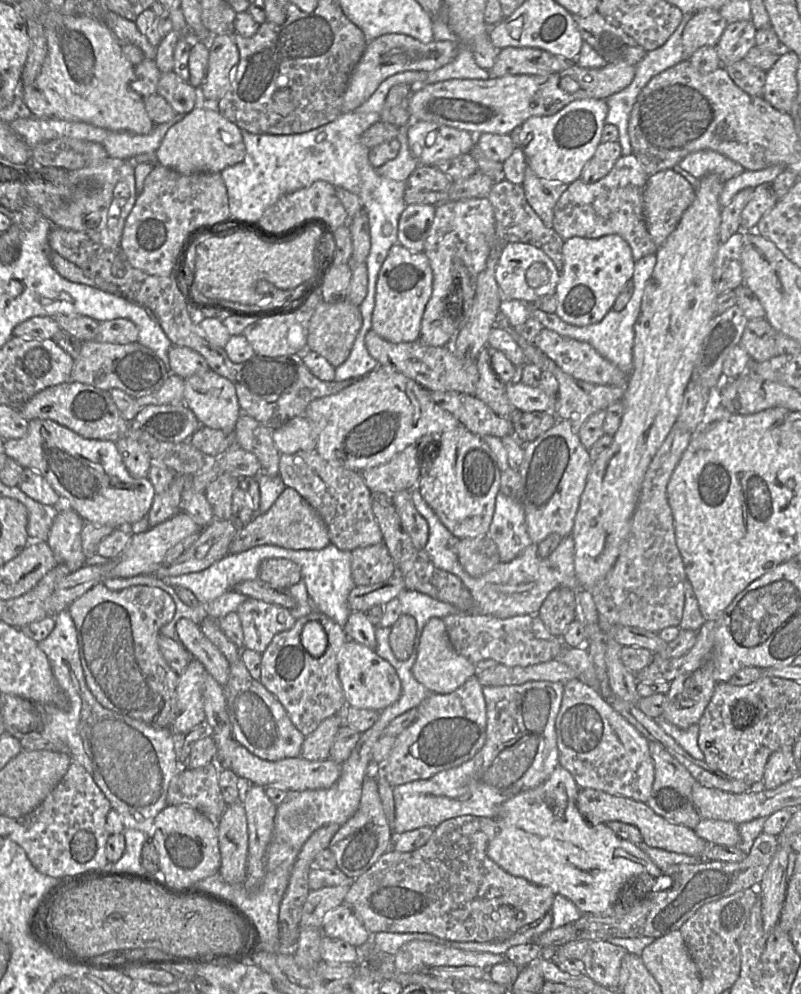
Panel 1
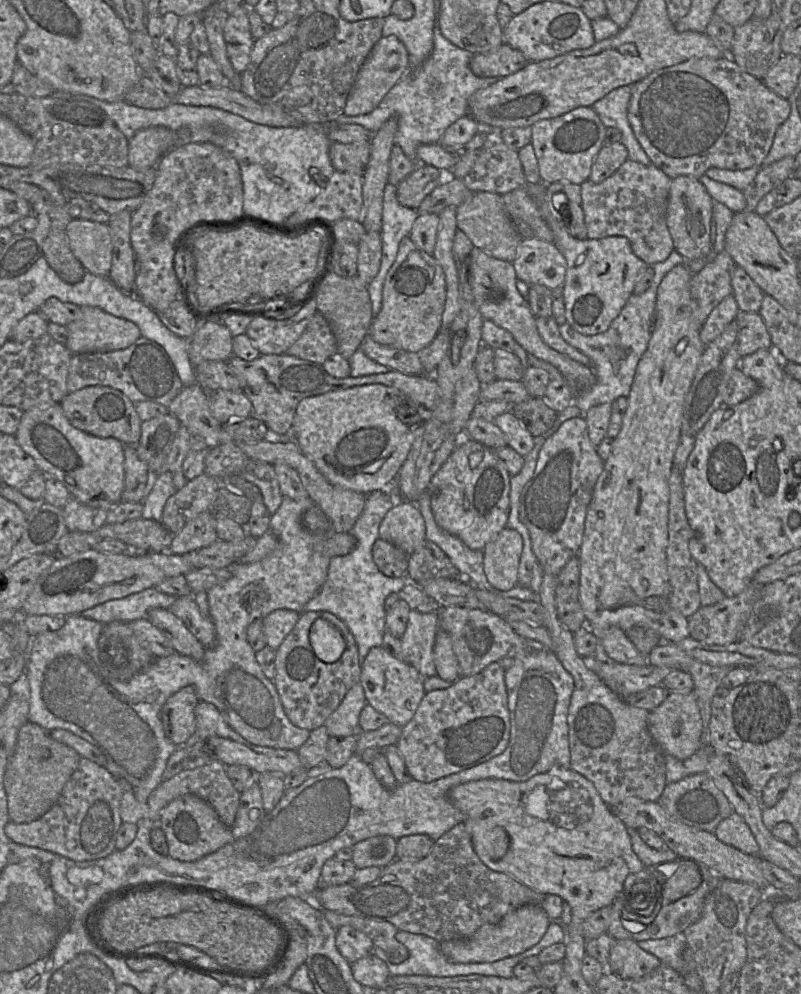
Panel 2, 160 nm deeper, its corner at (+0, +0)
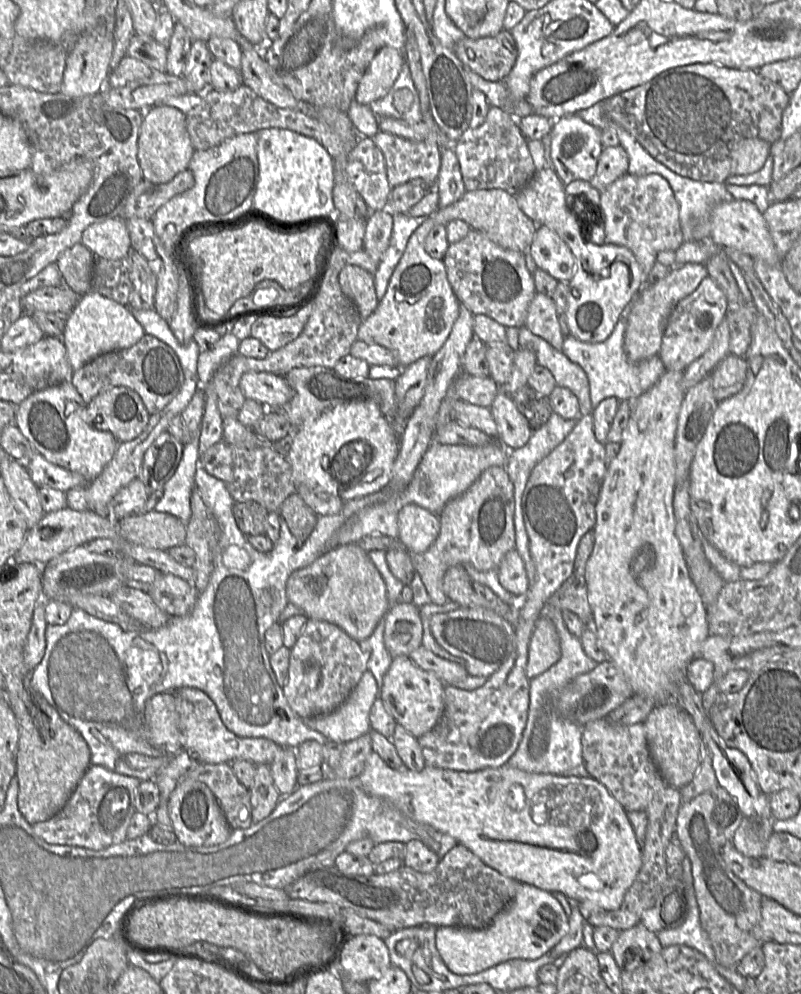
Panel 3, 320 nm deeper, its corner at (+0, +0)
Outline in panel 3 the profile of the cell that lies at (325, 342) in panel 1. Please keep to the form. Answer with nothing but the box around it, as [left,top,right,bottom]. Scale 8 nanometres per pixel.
[338,265,379,321]

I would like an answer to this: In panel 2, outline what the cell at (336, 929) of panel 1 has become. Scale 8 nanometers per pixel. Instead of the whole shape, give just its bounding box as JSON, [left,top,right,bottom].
[336,925,373,963]

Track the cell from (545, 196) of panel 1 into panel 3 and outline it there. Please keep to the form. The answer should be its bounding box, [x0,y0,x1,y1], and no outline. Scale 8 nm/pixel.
[565,180,605,243]

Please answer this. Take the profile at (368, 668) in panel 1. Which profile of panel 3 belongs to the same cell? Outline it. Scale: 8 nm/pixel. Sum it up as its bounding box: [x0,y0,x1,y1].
[378,656,445,738]

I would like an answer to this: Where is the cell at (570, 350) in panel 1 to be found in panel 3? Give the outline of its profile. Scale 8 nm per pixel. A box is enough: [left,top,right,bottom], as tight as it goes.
[525,292,565,350]

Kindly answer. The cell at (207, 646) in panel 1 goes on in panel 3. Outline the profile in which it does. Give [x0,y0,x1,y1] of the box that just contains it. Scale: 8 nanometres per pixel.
[148,572,199,616]

